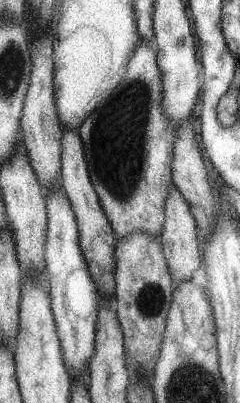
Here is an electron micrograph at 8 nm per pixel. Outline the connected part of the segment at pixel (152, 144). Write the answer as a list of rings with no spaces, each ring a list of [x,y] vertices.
[[[140,39],[126,62],[120,84],[94,107],[77,130],[89,181],[99,205],[111,224],[114,239],[143,231],[159,237],[163,229],[162,208],[172,184],[172,148],[176,133],[162,111],[162,80],[156,63],[156,49]]]

